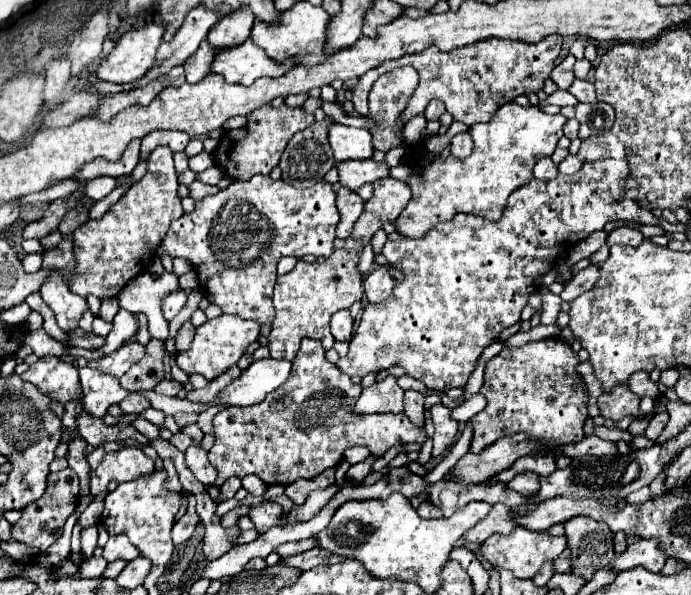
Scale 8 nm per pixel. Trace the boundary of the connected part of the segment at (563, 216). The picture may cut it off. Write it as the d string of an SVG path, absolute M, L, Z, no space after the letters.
M601 159L585 163L575 175L557 175L551 181L533 179L525 187L513 191L505 215L493 223L475 215L457 213L451 221L437 223L419 239L399 239L387 241L383 255L389 263L403 271L405 281L397 283L393 295L377 305L367 305L363 309L361 323L349 341L349 353L339 357L335 363L349 377L365 377L399 365L409 377L425 383L427 389L447 391L453 387L463 387L475 369L475 363L485 347L497 341L505 327L521 321L521 309L533 291L539 289L541 277L551 269L555 257L574 246L563 241L587 239L593 231L601 231L605 223L617 219L629 219L645 225L659 225L659 219L641 209L633 199L625 195L625 177L629 167L625 159Z

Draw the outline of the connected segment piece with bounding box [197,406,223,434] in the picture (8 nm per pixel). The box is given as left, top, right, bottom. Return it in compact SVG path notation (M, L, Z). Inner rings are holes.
M213 406L199 414L197 425L204 434L213 433L213 418L221 409L223 406Z

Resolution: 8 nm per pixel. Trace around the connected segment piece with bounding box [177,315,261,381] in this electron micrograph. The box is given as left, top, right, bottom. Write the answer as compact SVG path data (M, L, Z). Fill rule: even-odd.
M235 315L215 317L215 319L207 321L207 323L203 323L195 331L195 339L191 343L191 349L177 355L177 365L187 375L199 373L199 375L203 375L205 379L211 381L211 379L215 379L217 375L225 373L231 365L235 365L239 361L239 357L247 351L247 347L253 341L257 341L259 329L261 329L261 325L257 321L245 321L241 317L235 317Z

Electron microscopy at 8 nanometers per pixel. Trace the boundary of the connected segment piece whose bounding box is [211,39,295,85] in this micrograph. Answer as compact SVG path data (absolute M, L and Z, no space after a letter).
M247 39L243 45L215 51L211 71L221 75L227 83L239 83L239 85L251 85L259 77L281 77L285 71L293 69L295 65L275 63L261 51L251 39Z

